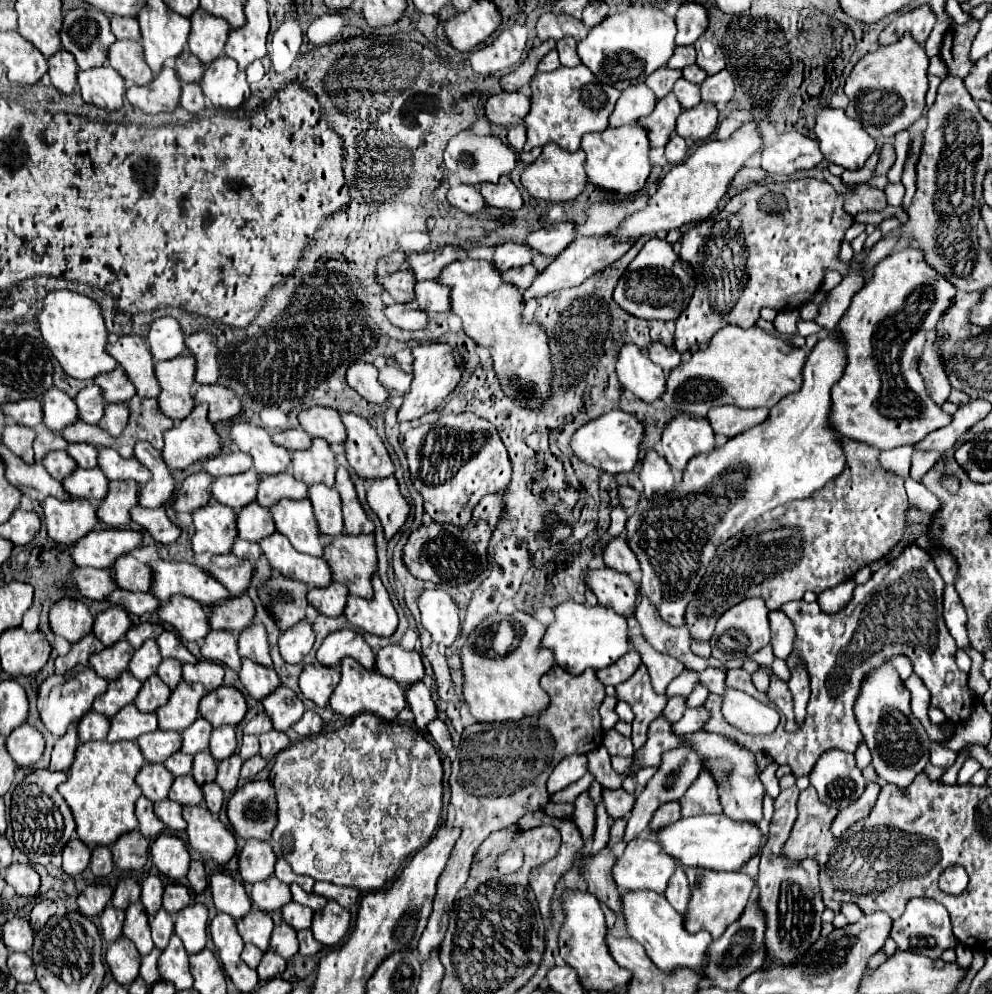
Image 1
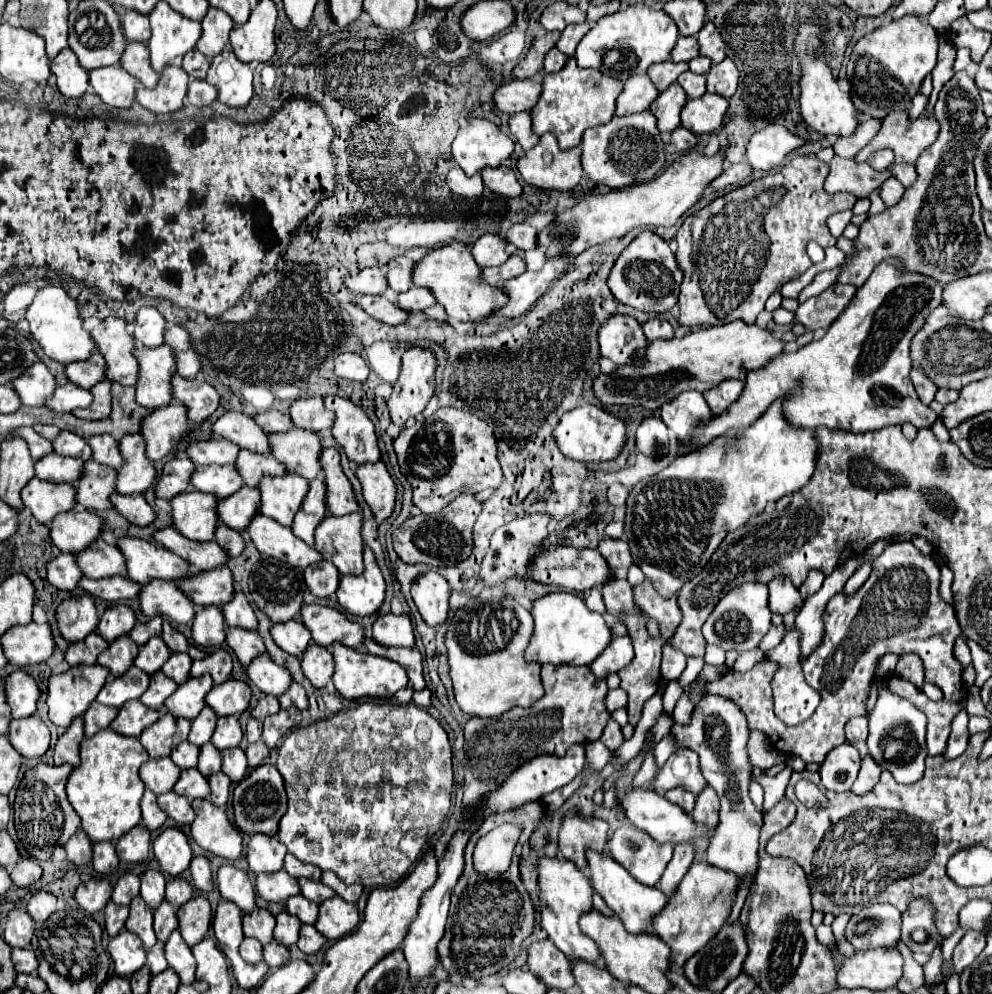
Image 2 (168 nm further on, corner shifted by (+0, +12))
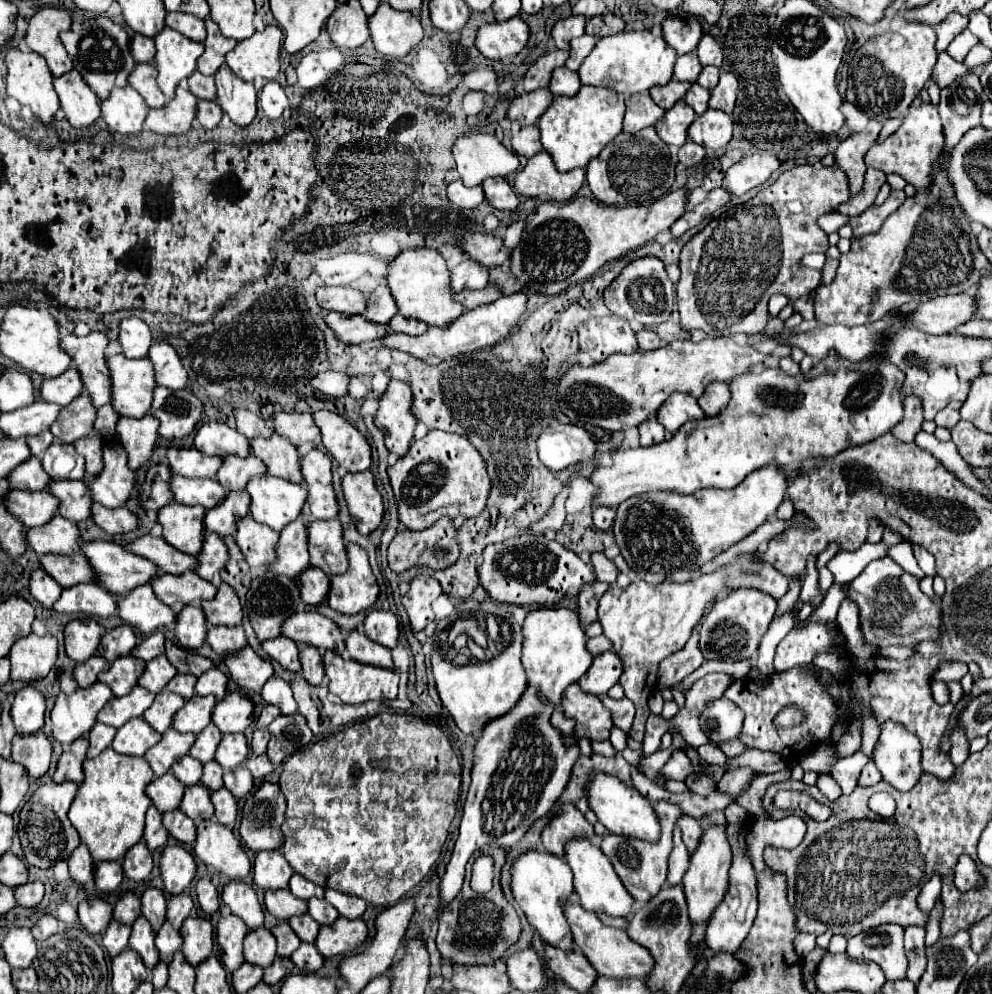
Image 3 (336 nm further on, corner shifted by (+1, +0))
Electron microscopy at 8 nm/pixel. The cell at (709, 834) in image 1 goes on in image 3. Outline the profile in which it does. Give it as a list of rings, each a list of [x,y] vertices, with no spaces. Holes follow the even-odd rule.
[[[592,772],[590,784],[588,784],[588,802],[590,802],[590,808],[596,812],[598,820],[612,834],[640,838],[648,842],[660,840],[660,822],[658,822],[658,814],[652,808],[652,804],[638,790],[622,784],[618,778],[602,774],[602,772]]]

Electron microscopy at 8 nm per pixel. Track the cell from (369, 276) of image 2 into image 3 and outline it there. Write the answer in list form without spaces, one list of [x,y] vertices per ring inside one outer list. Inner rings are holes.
[[[318,288],[316,300],[324,310],[336,310],[344,314],[362,314],[366,310],[366,296],[354,288]]]

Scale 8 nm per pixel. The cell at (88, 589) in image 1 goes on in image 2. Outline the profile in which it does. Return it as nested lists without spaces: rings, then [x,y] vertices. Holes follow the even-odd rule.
[[[59,554],[47,564],[47,582],[57,590],[73,590],[81,578],[81,570],[73,554]]]

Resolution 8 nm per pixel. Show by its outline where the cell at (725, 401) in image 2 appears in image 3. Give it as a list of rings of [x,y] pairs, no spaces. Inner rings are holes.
[[[714,382],[714,386],[706,388],[706,394],[702,394],[702,398],[698,400],[700,408],[706,412],[706,416],[716,416],[722,408],[726,408],[726,404],[730,402],[730,388],[728,384],[722,382]]]

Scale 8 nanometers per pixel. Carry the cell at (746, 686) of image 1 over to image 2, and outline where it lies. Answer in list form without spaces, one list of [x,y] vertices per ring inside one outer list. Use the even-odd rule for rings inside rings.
[[[911,542],[889,544],[873,562],[871,576],[857,590],[857,594],[835,594],[825,608],[823,620],[825,638],[821,646],[801,660],[807,684],[819,690],[823,696],[819,708],[807,722],[789,728],[776,717],[770,682],[778,664],[766,658],[757,662],[749,672],[729,670],[719,680],[709,682],[707,694],[721,694],[737,702],[747,716],[749,728],[767,734],[773,748],[779,752],[795,754],[805,762],[817,764],[821,764],[835,746],[845,742],[843,726],[855,716],[865,716],[865,700],[875,676],[875,666],[885,652],[915,652],[923,660],[925,680],[939,686],[945,694],[945,700],[961,702],[961,698],[965,698],[965,686],[961,680],[963,668],[953,658],[953,642],[957,636],[961,636],[953,606],[947,606],[947,602],[943,602],[939,596],[939,566],[933,562],[933,558],[923,556]],[[899,624],[903,624],[907,630],[897,630]],[[911,638],[913,642],[917,638],[917,648],[911,648]]]

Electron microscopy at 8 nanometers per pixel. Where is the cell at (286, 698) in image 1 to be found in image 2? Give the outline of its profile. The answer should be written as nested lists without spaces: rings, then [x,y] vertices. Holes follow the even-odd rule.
[[[263,652],[259,658],[255,658],[255,662],[245,666],[245,674],[261,692],[275,698],[285,694],[291,684],[289,670],[283,670],[281,666],[271,662],[271,656],[267,652]]]

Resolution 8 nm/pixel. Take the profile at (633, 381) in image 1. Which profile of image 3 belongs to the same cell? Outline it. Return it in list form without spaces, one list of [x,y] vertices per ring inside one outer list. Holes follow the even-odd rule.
[[[618,316],[592,318],[578,326],[580,350],[590,354],[594,362],[604,362],[612,354],[632,354],[638,350],[636,334],[626,320]]]

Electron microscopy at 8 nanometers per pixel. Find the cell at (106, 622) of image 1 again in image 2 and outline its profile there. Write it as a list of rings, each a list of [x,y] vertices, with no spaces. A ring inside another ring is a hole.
[[[111,606],[105,610],[105,614],[99,620],[99,634],[107,640],[113,642],[115,638],[129,634],[131,628],[135,626],[135,614],[129,606]]]

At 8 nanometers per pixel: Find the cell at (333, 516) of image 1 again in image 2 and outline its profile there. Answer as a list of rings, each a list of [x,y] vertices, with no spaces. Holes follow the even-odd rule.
[[[315,478],[309,482],[309,492],[303,500],[303,506],[299,508],[299,514],[295,514],[291,532],[303,540],[307,546],[313,542],[313,532],[317,524],[325,518],[327,506],[325,506],[325,482],[321,478]]]

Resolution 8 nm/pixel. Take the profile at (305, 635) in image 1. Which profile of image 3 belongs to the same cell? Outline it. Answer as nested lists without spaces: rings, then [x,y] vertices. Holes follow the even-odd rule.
[[[278,636],[278,638],[266,640],[266,642],[262,642],[262,648],[266,654],[270,654],[270,658],[276,658],[282,668],[286,668],[290,672],[300,672],[300,660],[298,660],[300,650],[290,638]]]

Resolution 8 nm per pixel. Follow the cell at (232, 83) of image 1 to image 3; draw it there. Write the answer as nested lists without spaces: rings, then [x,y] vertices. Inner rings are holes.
[[[224,64],[216,72],[216,102],[238,126],[248,126],[256,116],[256,90],[252,82],[244,82]]]

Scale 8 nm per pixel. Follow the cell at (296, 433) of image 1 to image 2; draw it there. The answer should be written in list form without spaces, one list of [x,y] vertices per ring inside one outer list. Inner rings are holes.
[[[265,410],[253,416],[253,420],[259,424],[263,432],[285,432],[293,426],[291,418],[287,414],[281,414],[279,410]]]

